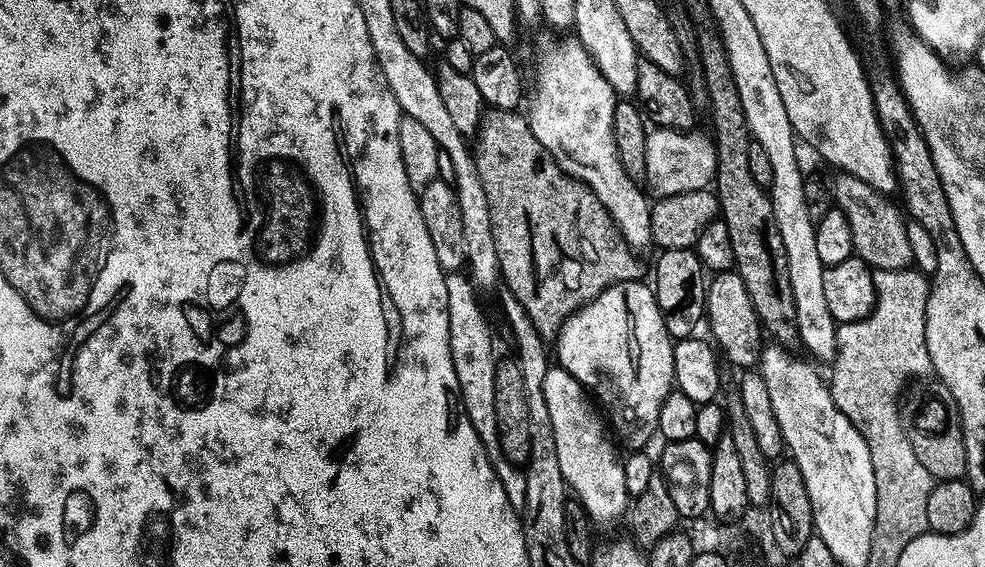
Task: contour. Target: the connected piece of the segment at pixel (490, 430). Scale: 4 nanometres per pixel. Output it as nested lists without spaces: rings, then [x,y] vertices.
[[[463,271],[449,272],[444,277],[448,291],[448,317],[450,318],[450,350],[454,372],[458,377],[460,401],[471,420],[487,456],[495,459],[500,451],[497,418],[494,417],[493,370],[496,356],[492,354],[492,336],[484,322],[484,314],[476,302],[477,289]]]

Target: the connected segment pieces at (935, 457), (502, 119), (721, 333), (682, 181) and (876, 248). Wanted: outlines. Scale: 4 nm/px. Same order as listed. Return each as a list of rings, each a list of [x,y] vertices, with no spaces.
[[[937,380],[931,383],[928,390],[918,382],[905,391],[899,410],[900,424],[918,462],[925,466],[935,481],[958,480],[965,475],[967,466],[958,407],[943,383]]]
[[[498,108],[485,111],[484,119],[480,122],[480,130],[474,137],[474,157],[478,178],[481,179],[482,188],[486,192],[486,201],[490,212],[490,224],[493,227],[494,246],[497,247],[500,275],[503,283],[508,283],[507,291],[519,302],[522,310],[526,310],[530,322],[534,322],[534,330],[538,330],[538,334],[545,342],[552,342],[555,341],[556,333],[560,331],[560,327],[575,312],[579,312],[584,305],[591,302],[598,294],[605,292],[610,286],[621,284],[622,282],[630,282],[631,280],[640,280],[643,277],[644,268],[640,265],[638,258],[640,256],[629,248],[627,242],[620,236],[619,230],[616,228],[610,214],[603,208],[602,202],[575,175],[572,175],[573,177],[567,176],[559,168],[560,164],[556,157],[543,148],[542,144],[538,142],[531,132],[527,119],[524,116],[520,117],[520,115],[519,111],[508,111]]]
[[[734,270],[717,272],[711,277],[706,288],[706,328],[707,324],[715,347],[727,363],[729,360],[739,370],[757,367],[762,349],[762,325],[742,278]]]
[[[673,128],[649,131],[646,142],[646,188],[653,197],[663,198],[708,188],[716,179],[716,145],[699,136],[699,131],[679,132]]]
[[[847,174],[837,177],[834,204],[848,220],[855,255],[881,272],[909,267],[913,261],[905,213],[901,209],[900,213],[885,193],[874,190],[866,182]]]

